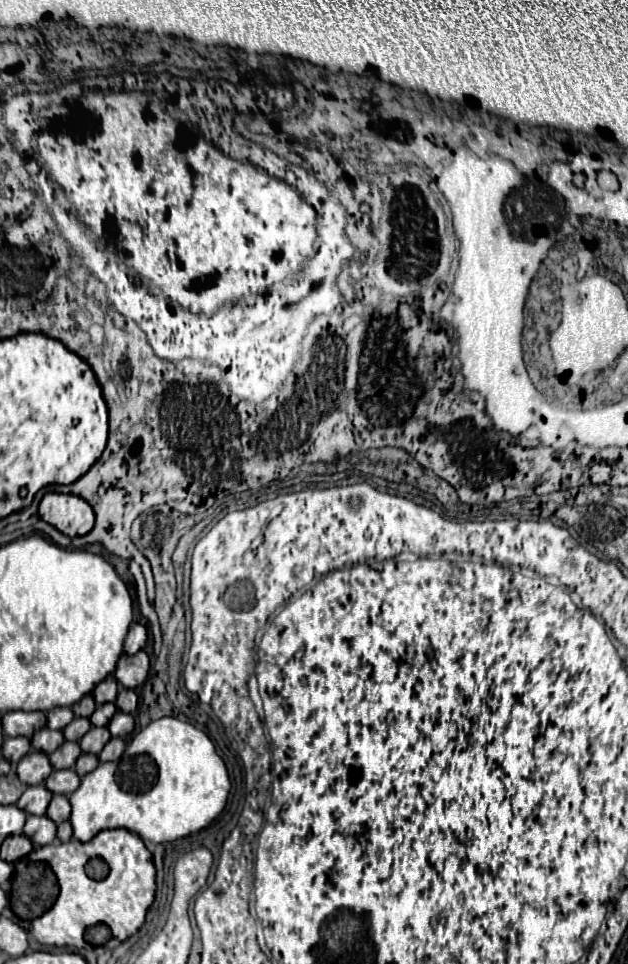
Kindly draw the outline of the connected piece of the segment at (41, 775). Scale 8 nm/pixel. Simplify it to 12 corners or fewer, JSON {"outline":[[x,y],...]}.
{"outline":[[29,751],[17,767],[25,785],[41,785],[53,767],[43,751]]}

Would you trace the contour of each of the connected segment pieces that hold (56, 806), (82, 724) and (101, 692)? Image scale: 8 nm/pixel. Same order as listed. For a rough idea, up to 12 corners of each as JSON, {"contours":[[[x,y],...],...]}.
{"contours":[[[53,795],[47,817],[55,823],[67,821],[71,805],[65,795]],[[75,717],[63,735],[67,741],[79,741],[91,729],[91,721]],[[113,675],[103,679],[93,697],[97,705],[117,699],[119,685]]]}

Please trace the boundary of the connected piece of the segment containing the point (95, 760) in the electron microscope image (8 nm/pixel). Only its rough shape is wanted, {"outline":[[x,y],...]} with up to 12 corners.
{"outline":[[81,753],[75,771],[83,777],[99,765],[99,757]]}

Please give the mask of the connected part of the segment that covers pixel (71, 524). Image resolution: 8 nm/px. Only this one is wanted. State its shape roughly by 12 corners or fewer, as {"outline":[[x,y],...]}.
{"outline":[[47,493],[43,521],[69,537],[95,525],[91,505],[77,495]]}

